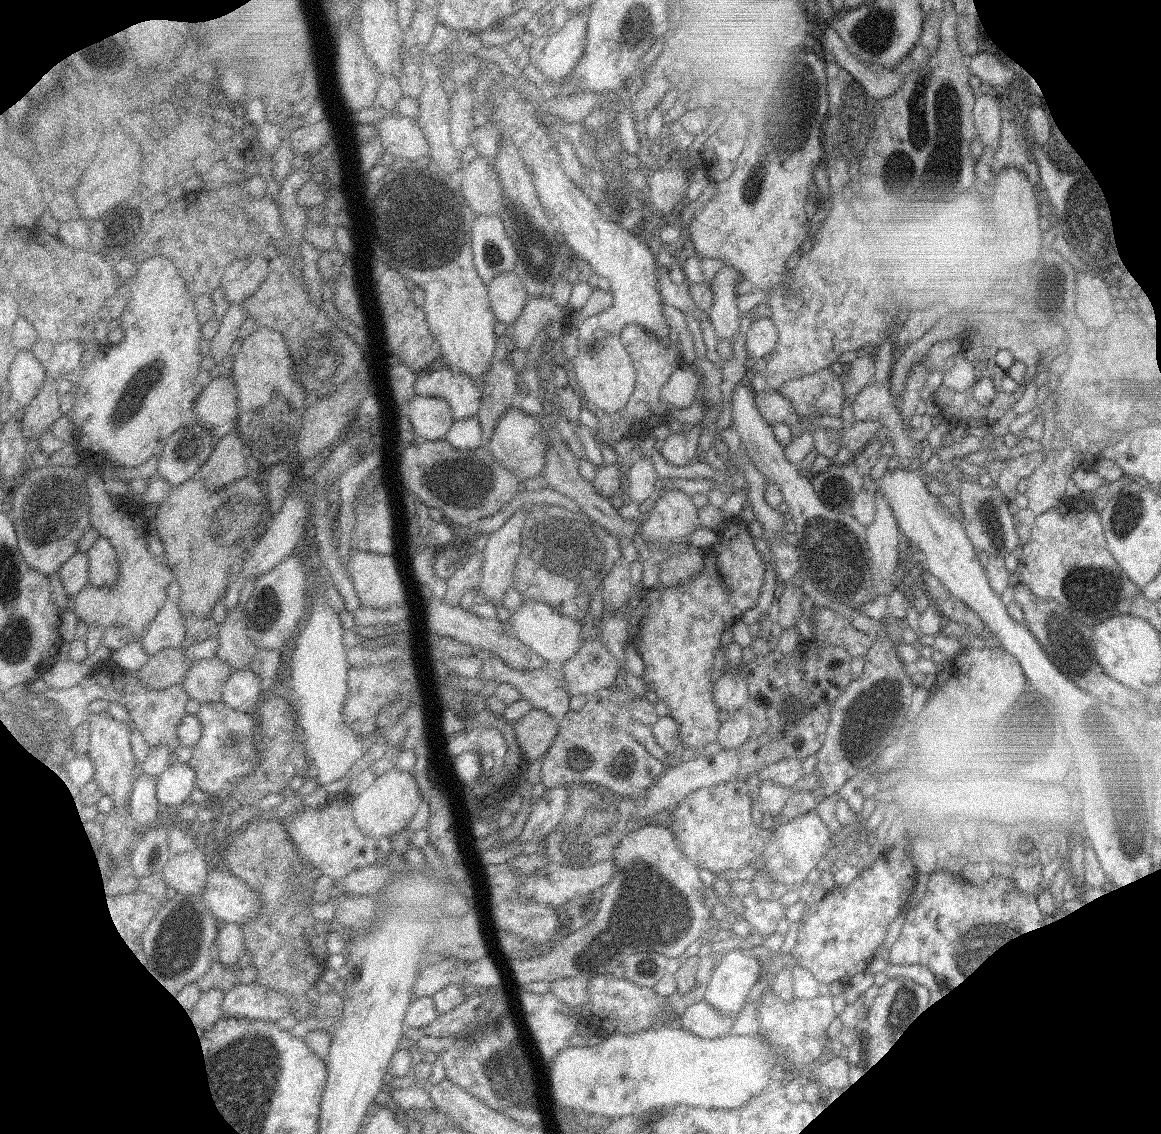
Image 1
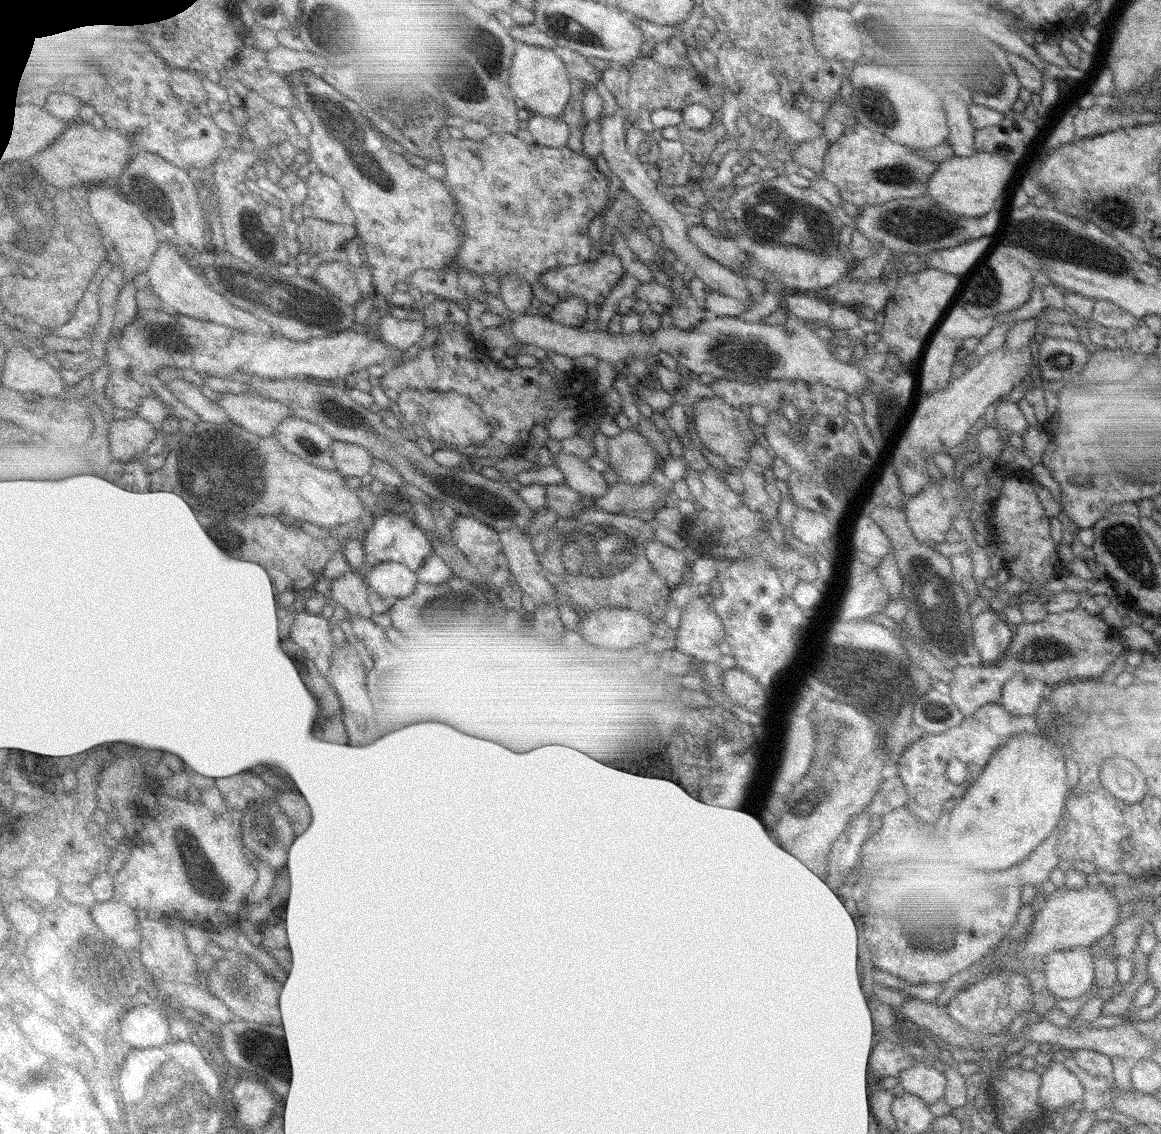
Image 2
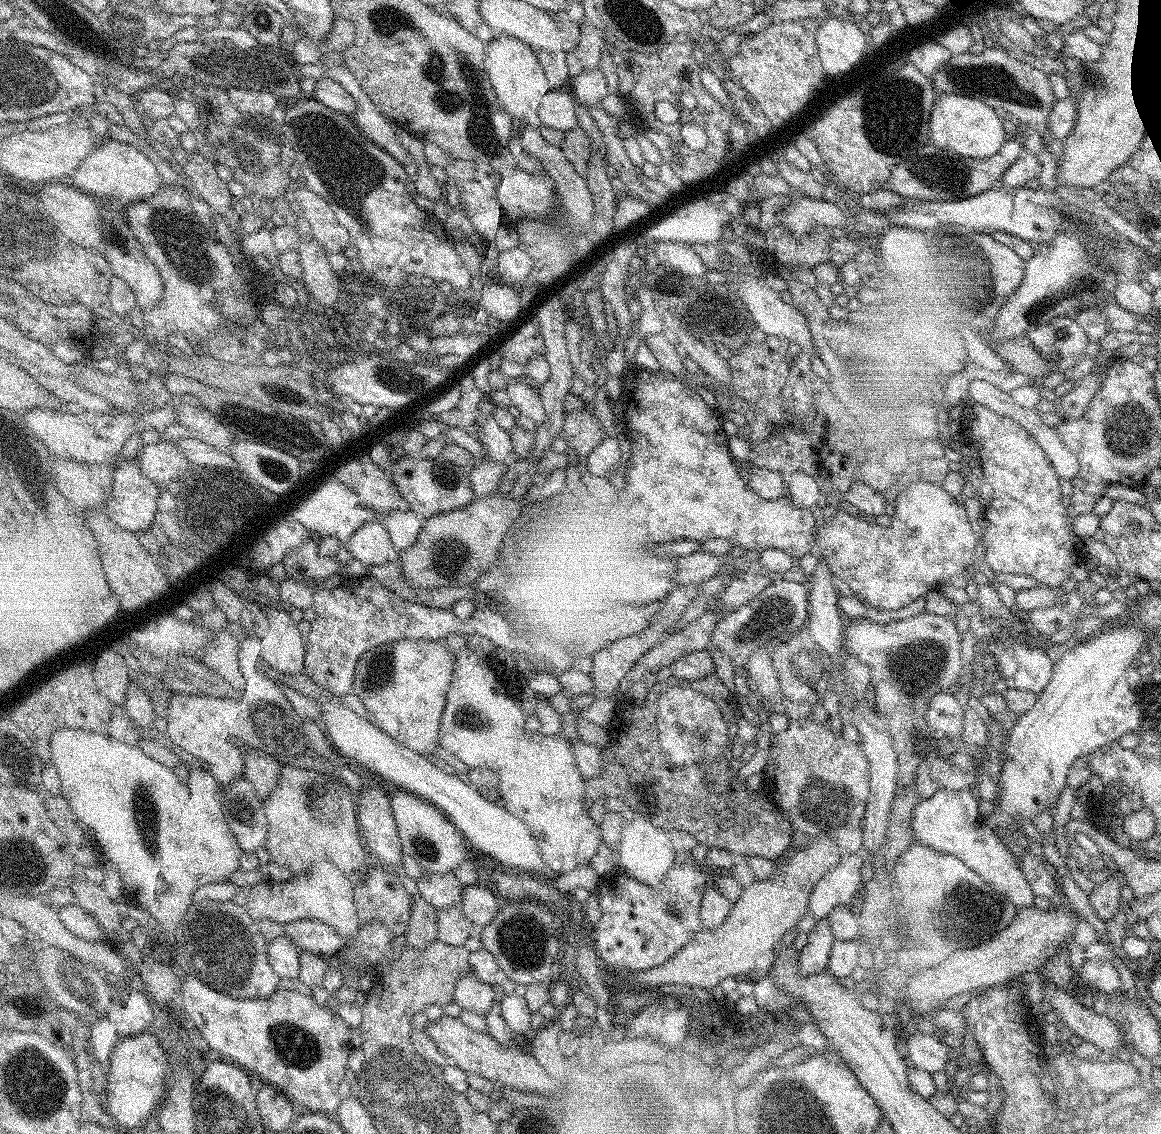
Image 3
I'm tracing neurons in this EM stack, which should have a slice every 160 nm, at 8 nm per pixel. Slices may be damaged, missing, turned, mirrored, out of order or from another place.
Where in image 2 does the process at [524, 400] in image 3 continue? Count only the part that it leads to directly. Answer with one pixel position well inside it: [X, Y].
[581, 477]

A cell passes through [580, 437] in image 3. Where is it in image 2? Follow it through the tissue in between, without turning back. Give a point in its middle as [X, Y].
[632, 457]

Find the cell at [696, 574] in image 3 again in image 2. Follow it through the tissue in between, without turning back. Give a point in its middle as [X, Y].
[701, 628]

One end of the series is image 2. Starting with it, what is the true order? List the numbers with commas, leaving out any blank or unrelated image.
2, 1, 3

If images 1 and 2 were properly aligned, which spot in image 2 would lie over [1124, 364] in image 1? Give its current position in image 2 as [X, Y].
[740, 9]

